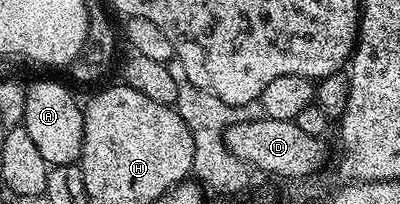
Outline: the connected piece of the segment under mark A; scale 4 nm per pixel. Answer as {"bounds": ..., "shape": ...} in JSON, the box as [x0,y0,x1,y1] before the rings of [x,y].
{"bounds":[23,81,84,167],"shape":[[[36,81],[28,85],[23,127],[49,167],[79,162],[84,142],[84,110],[81,102],[76,102],[75,95],[62,82]]]}

